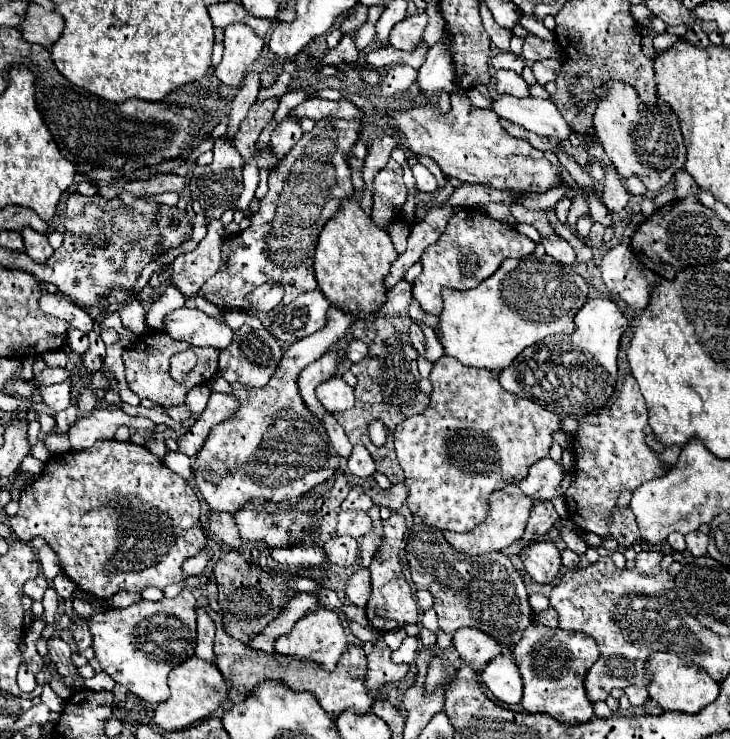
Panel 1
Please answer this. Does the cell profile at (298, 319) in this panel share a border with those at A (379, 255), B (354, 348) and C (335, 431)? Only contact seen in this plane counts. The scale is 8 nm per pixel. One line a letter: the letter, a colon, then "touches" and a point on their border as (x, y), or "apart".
A: touches (324, 296)
B: apart
C: apart

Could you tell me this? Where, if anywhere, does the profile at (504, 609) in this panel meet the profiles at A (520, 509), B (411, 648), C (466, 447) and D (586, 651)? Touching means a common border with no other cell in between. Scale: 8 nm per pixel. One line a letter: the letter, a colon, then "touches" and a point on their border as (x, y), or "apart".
A: touches (461, 553)
B: apart
C: touches (433, 526)
D: touches (521, 637)

